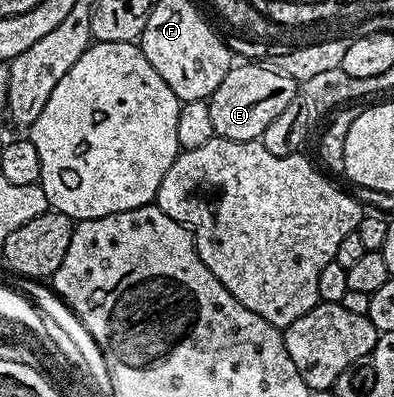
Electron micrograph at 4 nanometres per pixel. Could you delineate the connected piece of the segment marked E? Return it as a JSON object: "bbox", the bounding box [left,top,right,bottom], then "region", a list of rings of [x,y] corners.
{"bbox":[209,64,299,140],"region":[[[240,64],[230,68],[227,78],[223,78],[223,82],[219,82],[219,86],[209,95],[213,134],[228,140],[260,140],[263,130],[267,130],[267,126],[271,126],[271,121],[292,100],[298,99],[299,84],[298,81],[287,78],[287,74],[279,74],[272,66],[265,65],[264,68],[261,64]]]}

